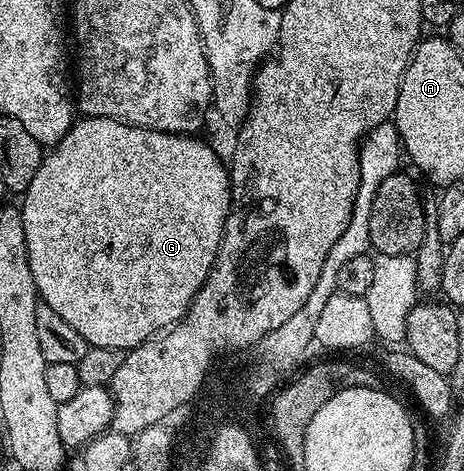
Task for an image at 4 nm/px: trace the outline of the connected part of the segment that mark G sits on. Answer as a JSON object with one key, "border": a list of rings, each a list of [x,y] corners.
{"border":[[[81,117],[73,123],[72,127],[56,146],[52,148],[42,158],[39,169],[35,173],[35,177],[31,180],[31,185],[24,191],[23,201],[20,200],[21,216],[23,217],[23,233],[27,237],[27,257],[31,265],[31,277],[35,277],[35,285],[40,302],[45,303],[51,309],[55,309],[55,313],[59,313],[59,317],[63,317],[63,321],[67,321],[67,325],[71,325],[71,329],[75,329],[75,333],[79,333],[79,337],[83,337],[83,341],[87,341],[90,347],[102,347],[103,349],[115,349],[116,351],[124,351],[126,353],[133,350],[143,341],[147,341],[152,335],[156,335],[170,327],[175,323],[181,322],[185,318],[185,312],[189,306],[193,304],[205,281],[209,277],[209,272],[213,270],[213,262],[217,260],[217,250],[221,244],[221,237],[225,233],[225,219],[231,210],[231,184],[229,182],[229,167],[224,163],[222,156],[219,156],[212,150],[210,144],[204,138],[194,137],[189,133],[174,133],[171,131],[153,131],[150,127],[135,127],[128,123],[121,122],[120,119],[95,119],[92,117]]]}

